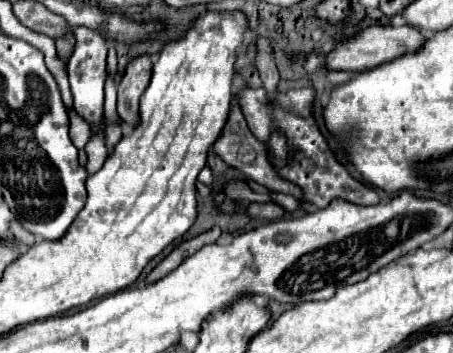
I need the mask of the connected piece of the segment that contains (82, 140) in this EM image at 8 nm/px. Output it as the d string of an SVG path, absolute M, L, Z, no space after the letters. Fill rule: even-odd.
M72 112L70 114L70 138L74 140L74 146L78 150L82 150L90 142L90 136L92 136L92 132L90 132L88 124L76 112Z

